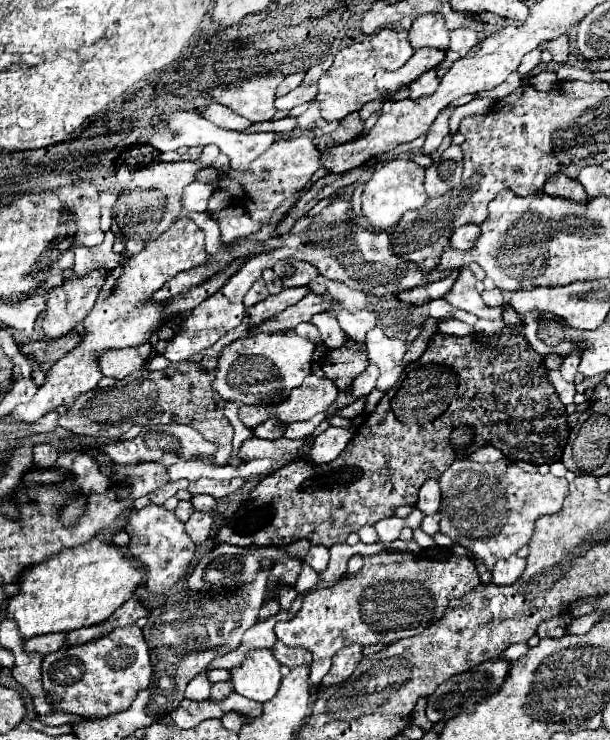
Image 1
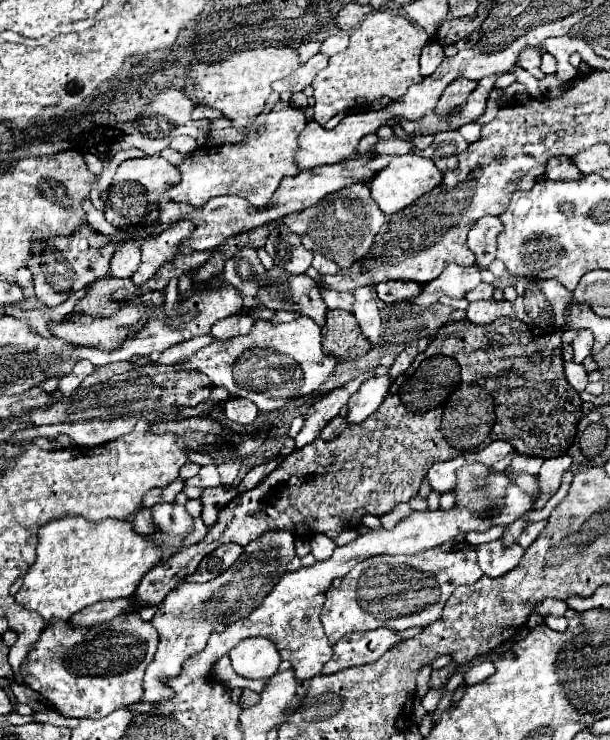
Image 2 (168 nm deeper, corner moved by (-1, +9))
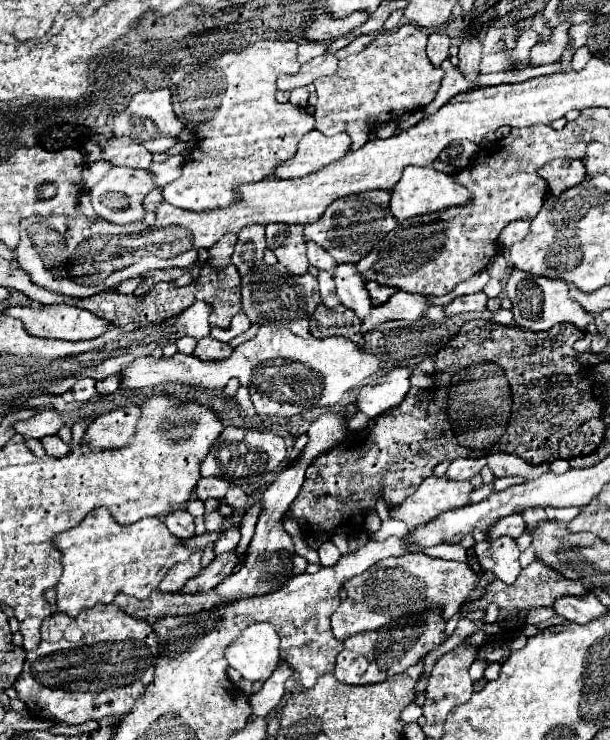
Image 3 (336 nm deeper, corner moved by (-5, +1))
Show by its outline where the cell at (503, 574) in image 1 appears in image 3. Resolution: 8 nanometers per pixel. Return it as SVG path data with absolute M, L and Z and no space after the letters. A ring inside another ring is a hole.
M512 537L480 541L474 545L474 551L482 571L496 573L496 577L506 585L516 581L520 573L520 563L518 563L520 549Z

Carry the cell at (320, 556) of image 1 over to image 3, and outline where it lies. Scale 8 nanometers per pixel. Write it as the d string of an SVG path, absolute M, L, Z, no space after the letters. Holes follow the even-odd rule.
M326 541L320 545L318 549L318 555L320 555L320 561L324 567L330 567L330 565L336 565L338 559L342 557L342 553L336 549L336 545L332 541Z

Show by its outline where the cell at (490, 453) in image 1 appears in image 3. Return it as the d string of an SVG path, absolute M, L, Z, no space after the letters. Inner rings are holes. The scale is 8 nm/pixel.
M492 453L488 457L488 467L494 471L494 477L524 477L524 479L538 479L542 473L550 469L550 463L532 465L526 459L508 453Z

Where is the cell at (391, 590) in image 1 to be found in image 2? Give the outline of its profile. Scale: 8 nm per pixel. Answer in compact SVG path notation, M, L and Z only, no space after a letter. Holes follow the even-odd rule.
M440 547L426 549L416 555L378 555L358 563L340 587L326 591L326 603L320 613L322 627L330 645L350 631L370 631L388 627L394 631L410 627L426 627L442 615L442 607L452 591L460 585L470 585L482 577L474 547L458 551L442 551Z

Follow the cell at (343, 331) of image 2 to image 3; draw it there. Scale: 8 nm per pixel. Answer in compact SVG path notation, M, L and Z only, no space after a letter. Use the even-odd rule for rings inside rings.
M318 305L310 317L310 333L314 337L340 335L362 347L364 337L358 331L360 331L360 319L356 317L354 311L346 309L344 305L338 305L334 309L326 309L324 305Z

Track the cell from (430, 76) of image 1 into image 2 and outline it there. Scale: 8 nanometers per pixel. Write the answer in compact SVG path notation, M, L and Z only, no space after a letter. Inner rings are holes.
M434 41L426 43L426 47L422 49L422 57L420 57L422 77L428 77L430 73L434 73L434 69L442 63L442 59L444 59L444 49Z

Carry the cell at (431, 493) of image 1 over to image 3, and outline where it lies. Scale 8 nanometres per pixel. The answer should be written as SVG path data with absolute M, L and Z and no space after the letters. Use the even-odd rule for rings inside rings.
M458 457L452 461L452 465L448 467L448 477L454 481L470 481L476 473L480 473L480 469L486 465L486 457Z

